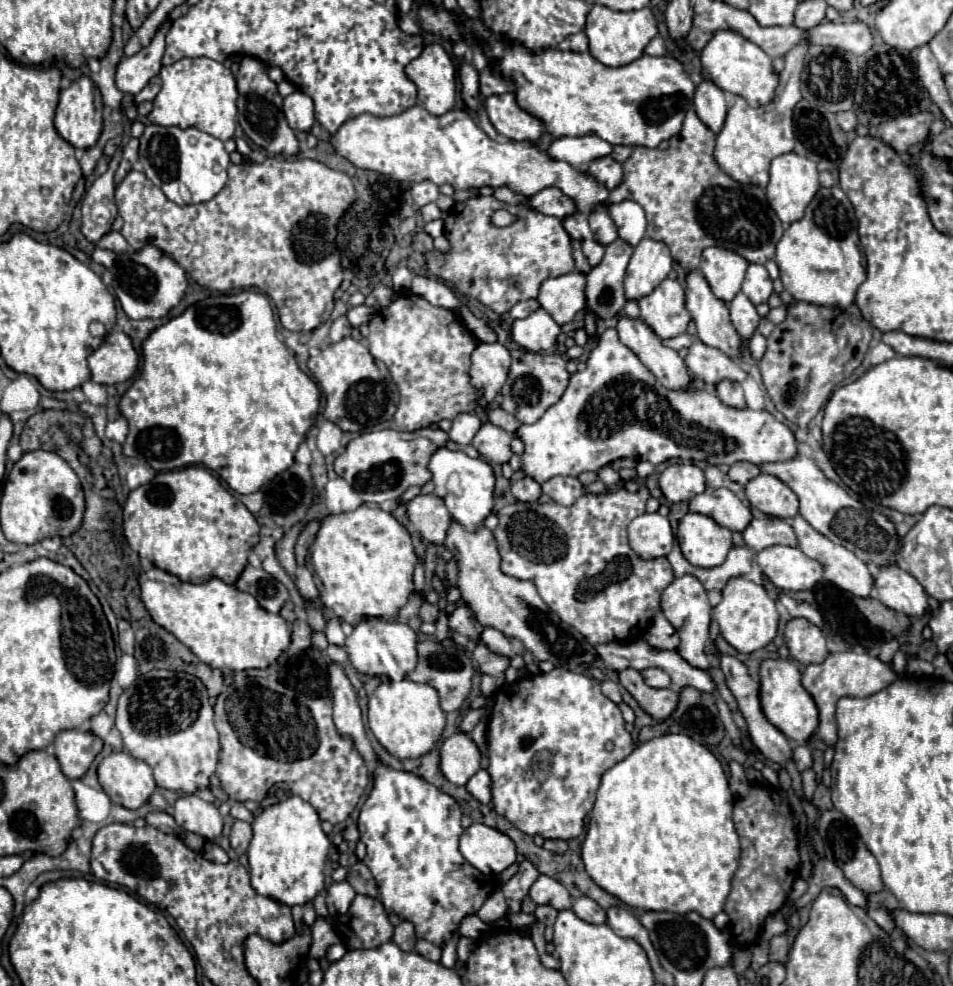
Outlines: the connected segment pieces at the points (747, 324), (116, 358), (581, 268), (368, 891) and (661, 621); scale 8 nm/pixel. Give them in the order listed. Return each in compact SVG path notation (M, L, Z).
M738 294L738 296L728 304L728 310L730 310L730 318L732 318L732 324L734 324L734 328L738 330L738 334L740 334L744 340L752 338L752 334L756 332L758 322L760 322L760 316L758 316L754 304L752 304L744 294Z
M112 330L100 348L88 356L92 380L98 384L118 384L128 380L138 368L138 354L122 330Z
M574 240L572 242L572 248L574 248L574 260L576 260L576 270L578 272L582 272L582 274L588 274L590 272L590 262L586 262L586 256L582 254L582 250L580 250L580 244Z
M356 862L350 872L348 872L348 878L346 878L352 888L358 892L358 894L366 894L366 896L378 896L378 884L374 880L374 876L370 874L370 870L362 864L362 862Z
M658 612L652 620L652 626L648 628L648 632L644 634L646 642L654 648L660 650L676 650L680 644L678 632L672 628L672 624L666 620L666 616L662 612Z

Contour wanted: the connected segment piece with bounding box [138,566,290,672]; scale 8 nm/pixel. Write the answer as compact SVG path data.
M150 566L148 570L142 570L138 586L140 598L154 622L174 634L212 668L230 668L234 672L266 668L276 662L290 644L290 628L284 618L266 612L254 596L240 592L218 578L210 578L202 584L190 584Z

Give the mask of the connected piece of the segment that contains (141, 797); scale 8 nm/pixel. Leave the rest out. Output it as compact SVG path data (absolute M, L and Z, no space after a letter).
M126 750L102 758L98 764L98 780L114 804L132 810L148 802L156 790L152 768L146 762L132 758Z

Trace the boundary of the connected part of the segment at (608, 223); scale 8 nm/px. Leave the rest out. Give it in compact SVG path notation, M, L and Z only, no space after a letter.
M604 208L590 212L588 222L590 222L590 230L592 230L596 242L602 242L604 246L608 246L610 242L614 242L618 238L618 228L614 226L614 220L610 218L610 214Z

